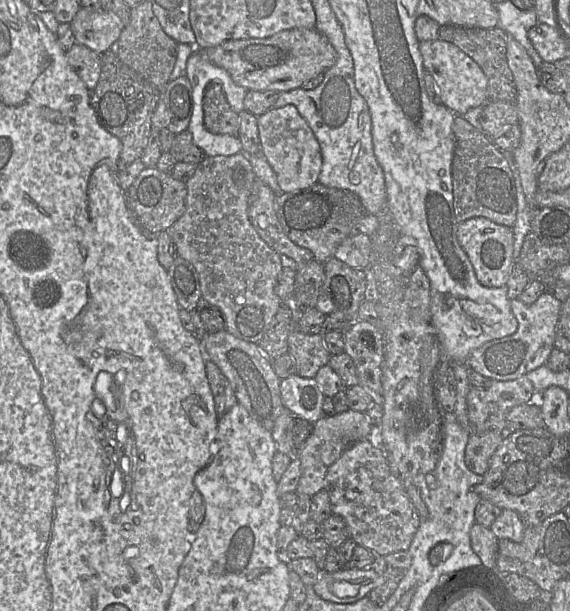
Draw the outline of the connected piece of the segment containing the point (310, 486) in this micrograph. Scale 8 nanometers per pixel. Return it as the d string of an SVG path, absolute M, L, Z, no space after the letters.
M348 409L332 416L322 416L314 423L309 438L300 450L296 450L301 463L301 476L296 493L313 496L324 489L324 480L328 468L341 456L351 444L372 437L372 424L364 412Z

